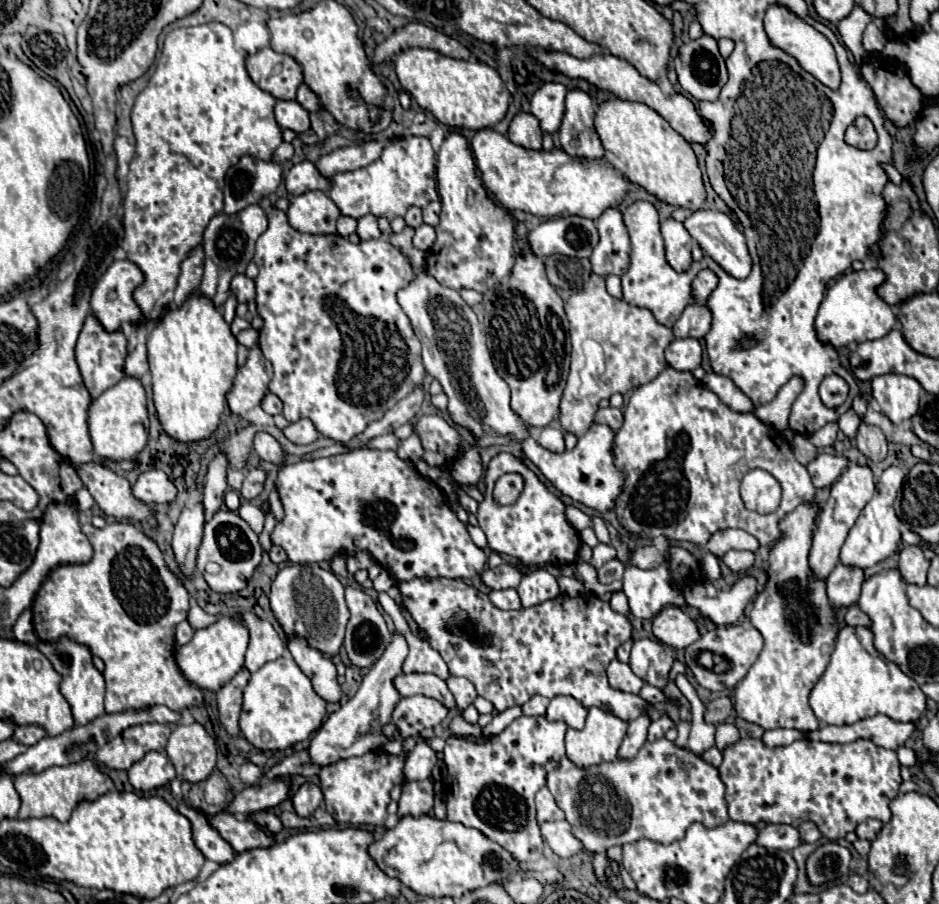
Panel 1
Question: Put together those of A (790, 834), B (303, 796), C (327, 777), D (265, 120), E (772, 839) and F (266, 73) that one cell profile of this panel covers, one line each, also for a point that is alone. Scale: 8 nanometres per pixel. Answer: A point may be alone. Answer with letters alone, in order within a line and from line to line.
A E
B
C
D
F

